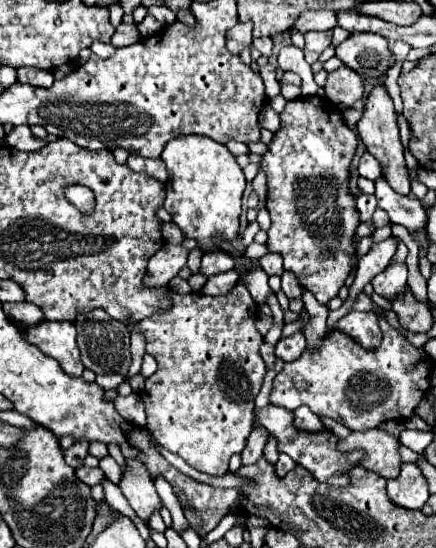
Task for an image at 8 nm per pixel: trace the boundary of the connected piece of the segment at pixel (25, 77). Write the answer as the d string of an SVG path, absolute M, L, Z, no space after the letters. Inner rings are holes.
M18 68L18 80L22 84L30 86L40 86L40 88L50 88L54 82L54 74L48 70L38 70L38 68Z

